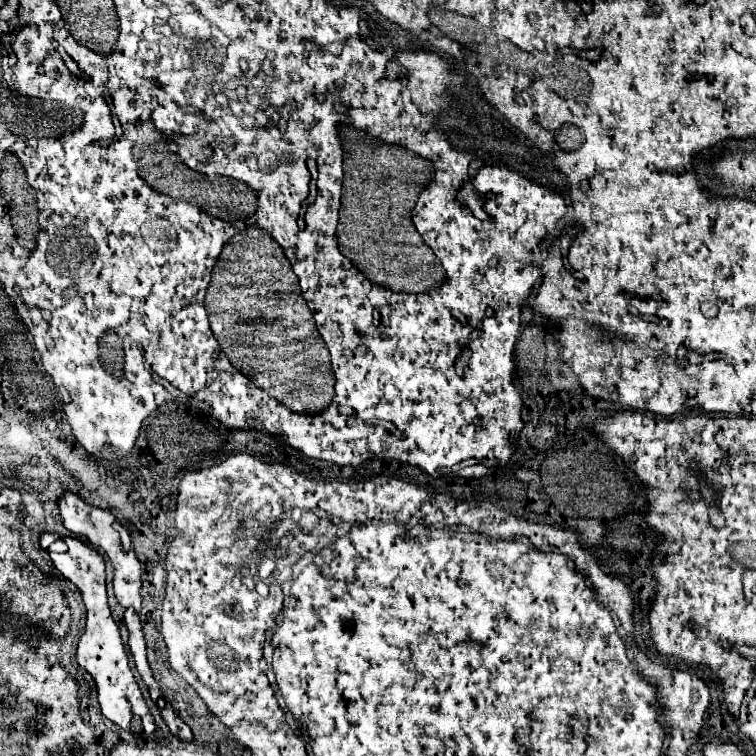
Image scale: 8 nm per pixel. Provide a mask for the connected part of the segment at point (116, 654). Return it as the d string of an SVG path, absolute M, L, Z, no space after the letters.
M44 533L40 537L40 545L52 557L54 567L68 581L72 581L84 597L84 605L88 609L88 621L86 621L84 635L78 643L76 659L78 659L78 665L84 667L96 683L102 715L126 731L132 731L132 721L140 719L142 733L144 735L154 733L154 729L156 729L154 717L150 715L148 705L140 693L140 687L128 667L128 657L126 657L126 651L124 651L124 645L120 639L120 631L112 619L112 613L110 613L110 607L106 601L106 573L104 573L104 561L102 561L100 553L76 537L62 537L56 533Z

